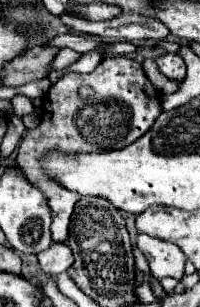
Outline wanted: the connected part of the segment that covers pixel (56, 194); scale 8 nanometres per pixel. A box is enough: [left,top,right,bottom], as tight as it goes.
[16,55,162,243]

